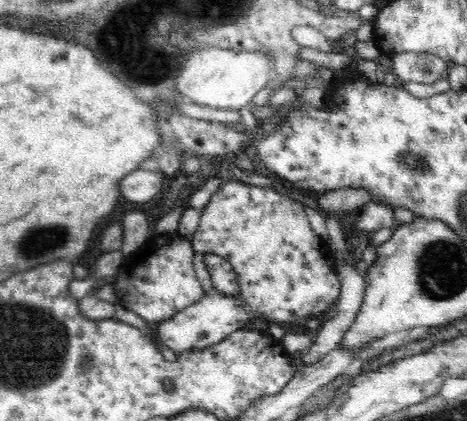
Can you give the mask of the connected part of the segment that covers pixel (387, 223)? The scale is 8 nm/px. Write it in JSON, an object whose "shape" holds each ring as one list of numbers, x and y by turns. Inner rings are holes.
{"shape":[[369,202,362,205,356,212,356,228,361,230,362,235,376,232,380,228,392,228,399,226,394,219,394,207,388,203]]}

